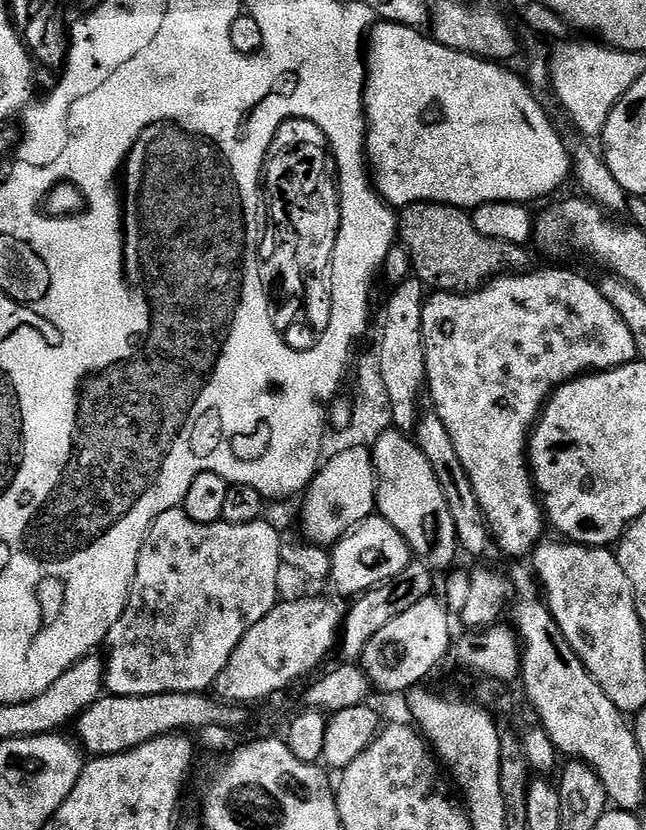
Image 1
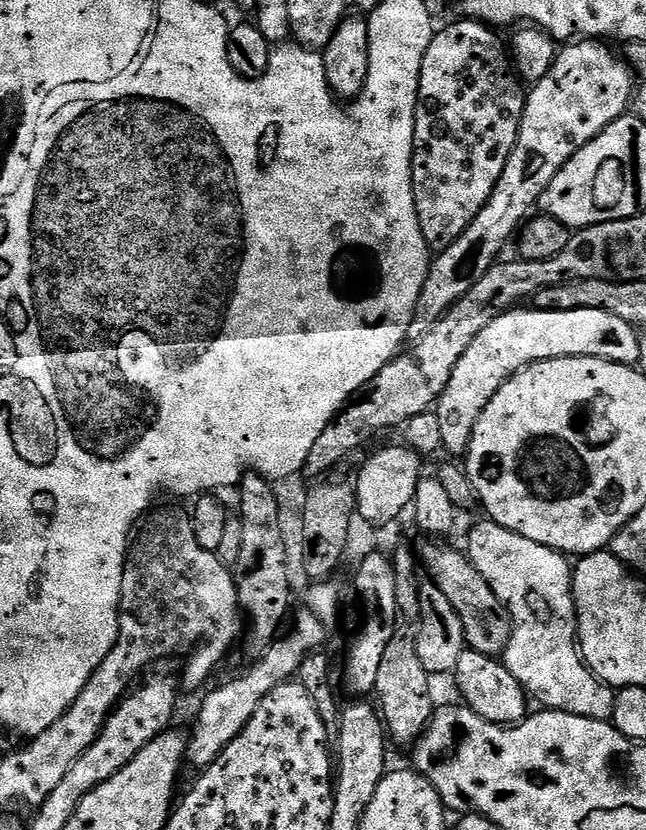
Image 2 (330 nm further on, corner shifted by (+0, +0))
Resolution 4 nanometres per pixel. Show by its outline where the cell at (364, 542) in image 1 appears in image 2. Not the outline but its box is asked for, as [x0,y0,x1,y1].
[186,582,340,770]

